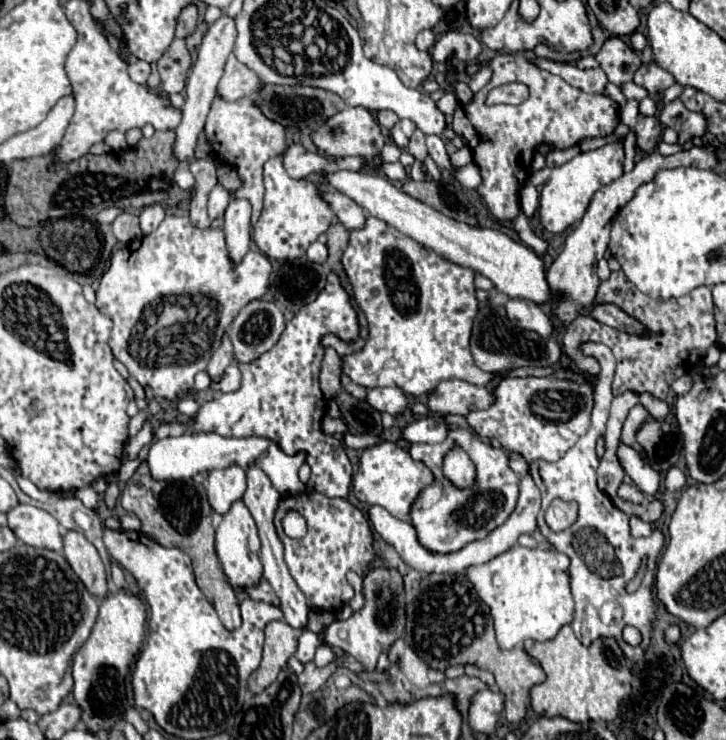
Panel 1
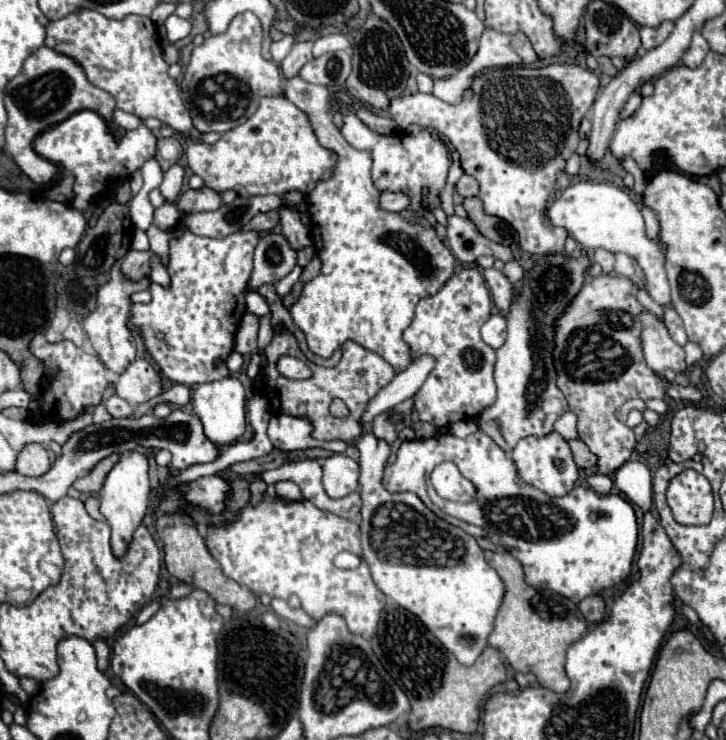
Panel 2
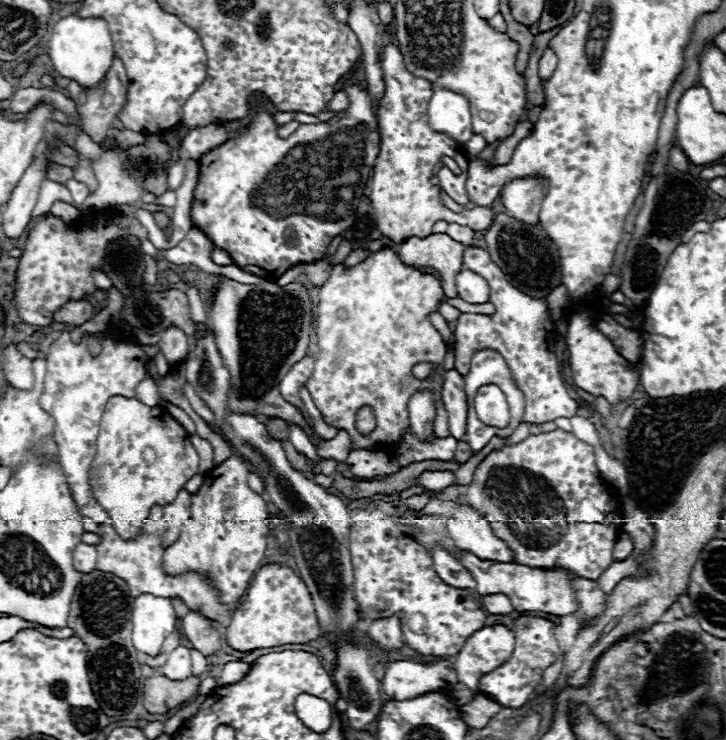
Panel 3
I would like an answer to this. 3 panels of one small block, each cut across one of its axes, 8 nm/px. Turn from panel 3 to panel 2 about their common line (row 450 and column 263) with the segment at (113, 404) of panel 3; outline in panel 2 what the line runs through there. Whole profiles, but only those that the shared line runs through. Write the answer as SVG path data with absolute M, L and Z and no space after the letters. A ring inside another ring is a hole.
M284 96L262 98L256 114L250 116L244 124L236 126L234 130L228 130L216 144L200 144L200 142L186 140L186 156L188 154L190 154L188 164L190 164L192 172L198 174L202 180L206 178L208 188L212 188L218 194L222 194L226 190L234 190L242 198L266 196L266 194L284 196L290 190L296 190L296 192L302 192L304 196L308 196L320 180L328 180L332 176L332 172L336 168L336 160L338 160L334 150L328 150L318 144L318 138L312 130L308 114Z

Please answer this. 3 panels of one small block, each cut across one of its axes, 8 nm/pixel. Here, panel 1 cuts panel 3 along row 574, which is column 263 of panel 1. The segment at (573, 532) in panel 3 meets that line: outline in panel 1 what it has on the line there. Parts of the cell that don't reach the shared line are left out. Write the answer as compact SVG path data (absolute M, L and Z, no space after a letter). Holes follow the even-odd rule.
M262 578L260 580L260 586L256 586L256 590L248 590L250 598L256 598L256 600L262 600L262 602L272 602L272 604L278 604L278 598L274 594L274 590L268 586L268 582Z

